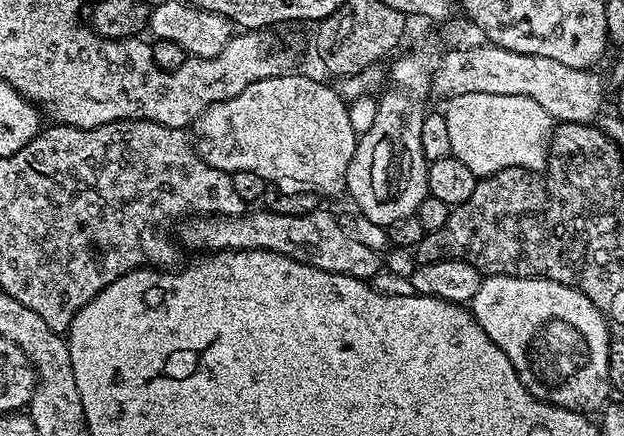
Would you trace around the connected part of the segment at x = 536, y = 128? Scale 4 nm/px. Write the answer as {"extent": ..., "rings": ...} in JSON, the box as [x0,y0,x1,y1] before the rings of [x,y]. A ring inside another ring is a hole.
{"extent":[444,93,556,179],"rings":[[[469,93],[449,98],[444,116],[449,132],[450,152],[468,171],[481,179],[496,171],[520,167],[531,171],[543,170],[550,148],[550,135],[556,124],[554,118],[524,95],[488,95]]]}

